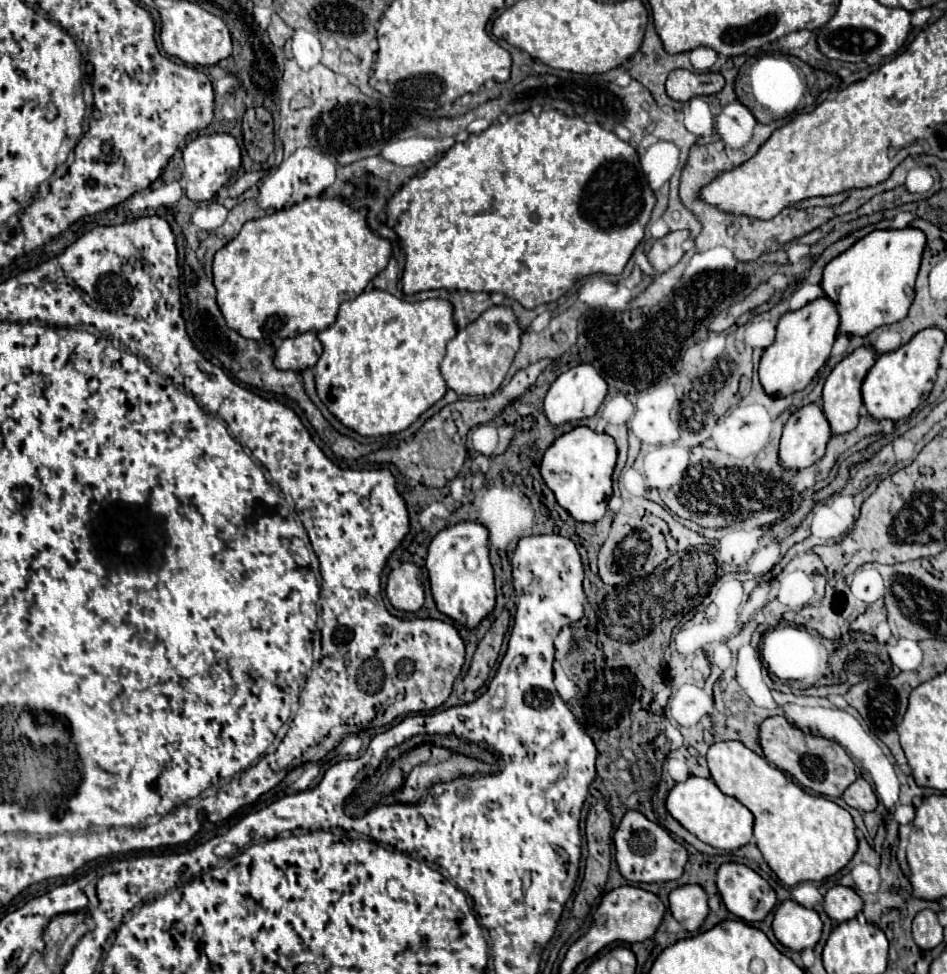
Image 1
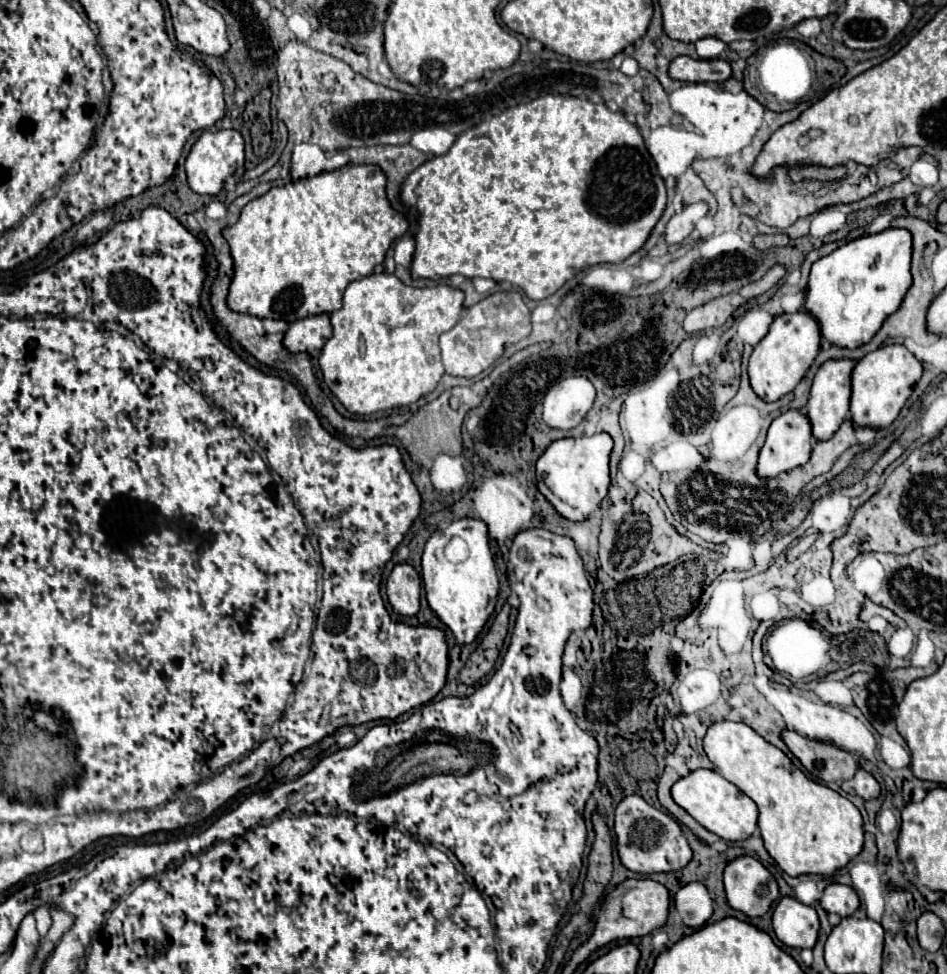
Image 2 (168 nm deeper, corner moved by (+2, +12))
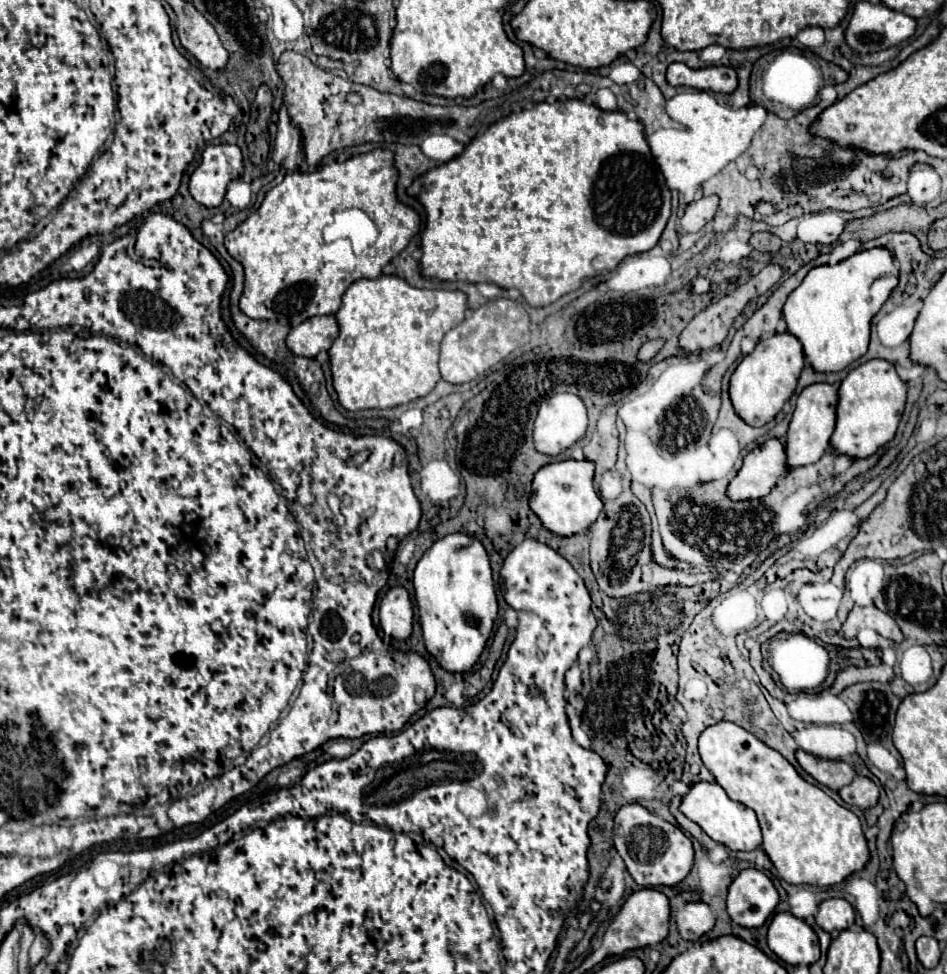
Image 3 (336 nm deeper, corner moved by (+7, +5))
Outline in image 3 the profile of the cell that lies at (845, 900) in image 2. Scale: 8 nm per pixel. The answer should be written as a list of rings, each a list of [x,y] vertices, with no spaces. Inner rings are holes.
[[[829,898],[829,900],[821,902],[815,920],[817,920],[817,926],[823,928],[825,932],[847,930],[855,922],[855,912],[847,900]]]

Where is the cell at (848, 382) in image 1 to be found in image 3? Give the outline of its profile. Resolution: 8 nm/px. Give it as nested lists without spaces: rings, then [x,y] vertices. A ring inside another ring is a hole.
[[[811,384],[799,394],[797,406],[785,436],[785,454],[787,454],[789,470],[799,466],[809,466],[827,452],[829,438],[835,428],[835,406],[837,406],[837,386],[833,384]]]

